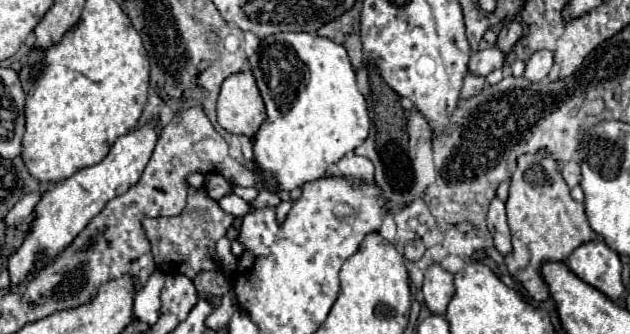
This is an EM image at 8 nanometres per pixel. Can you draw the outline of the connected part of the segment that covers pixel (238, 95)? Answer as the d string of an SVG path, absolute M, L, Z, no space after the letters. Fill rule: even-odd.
M251 71L229 75L217 99L217 119L233 135L253 137L265 121L265 105Z

